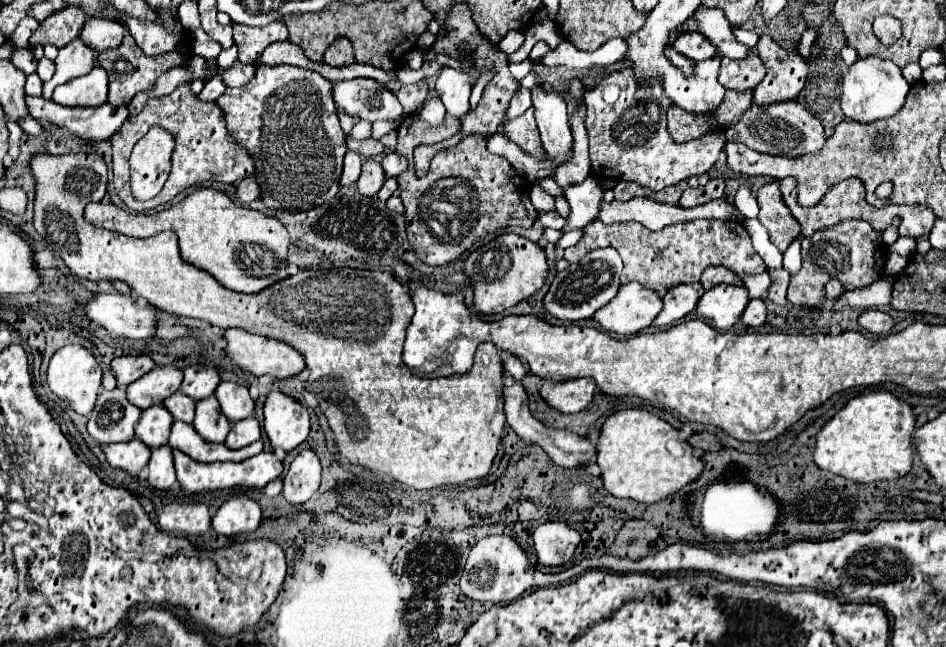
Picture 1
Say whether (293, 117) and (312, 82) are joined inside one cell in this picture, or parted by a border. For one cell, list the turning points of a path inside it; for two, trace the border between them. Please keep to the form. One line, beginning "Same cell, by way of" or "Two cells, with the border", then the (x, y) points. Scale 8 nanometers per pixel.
Same cell, by way of (301, 96)

